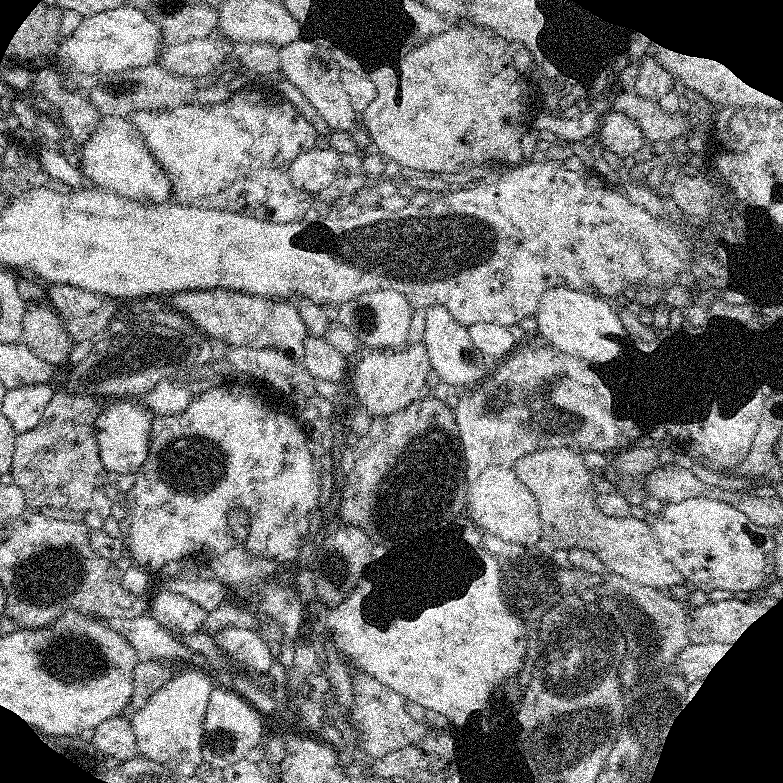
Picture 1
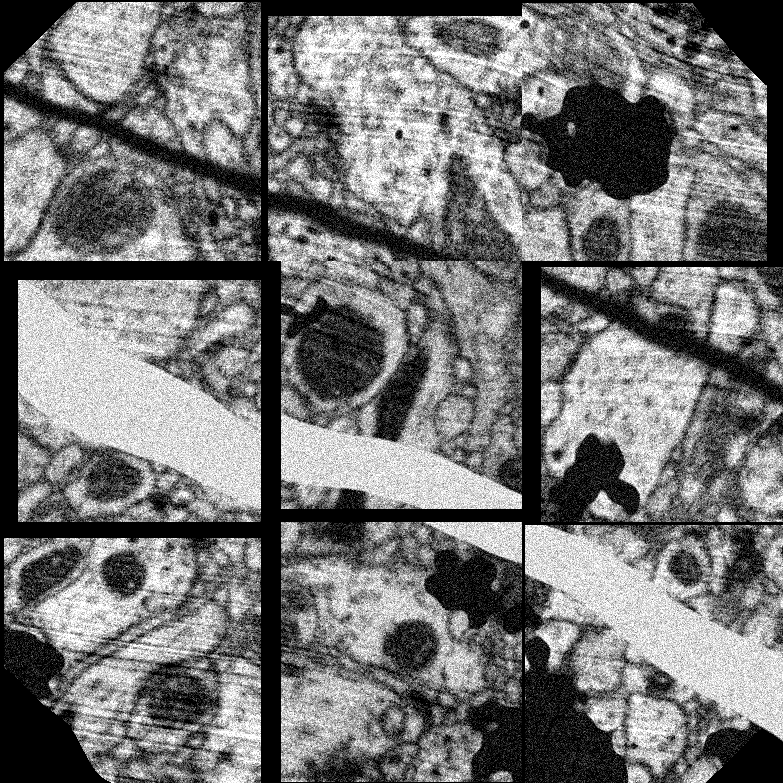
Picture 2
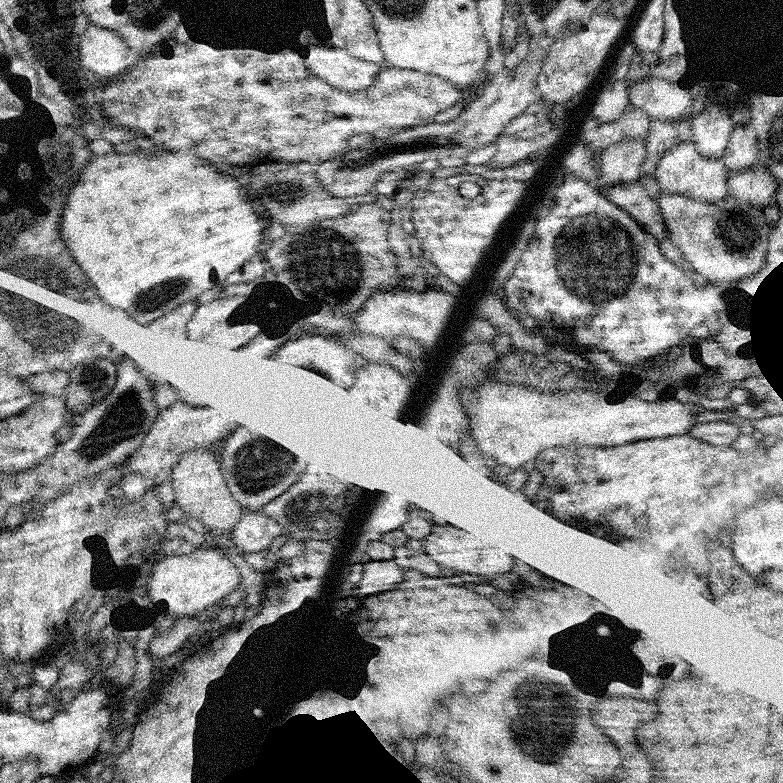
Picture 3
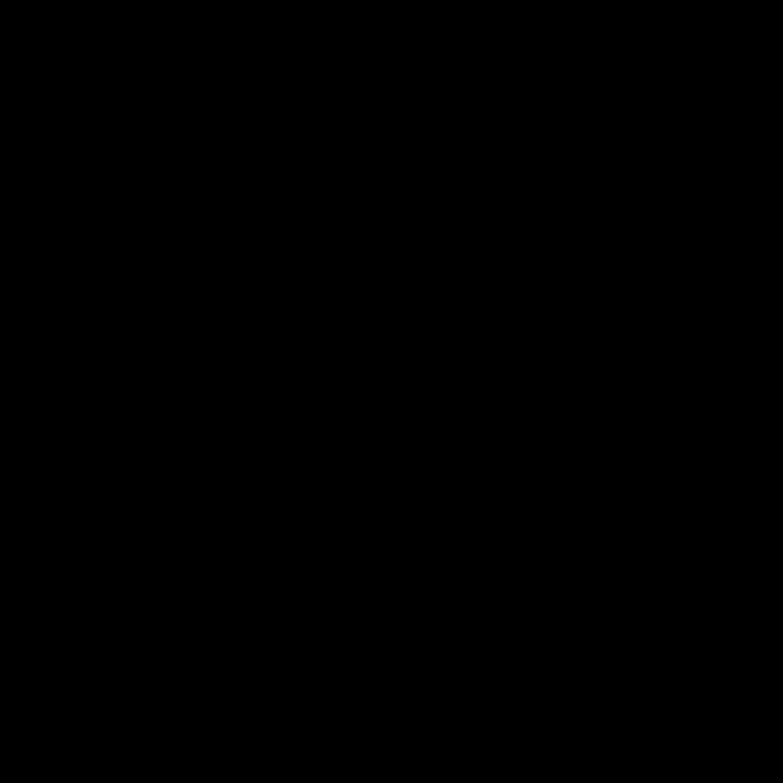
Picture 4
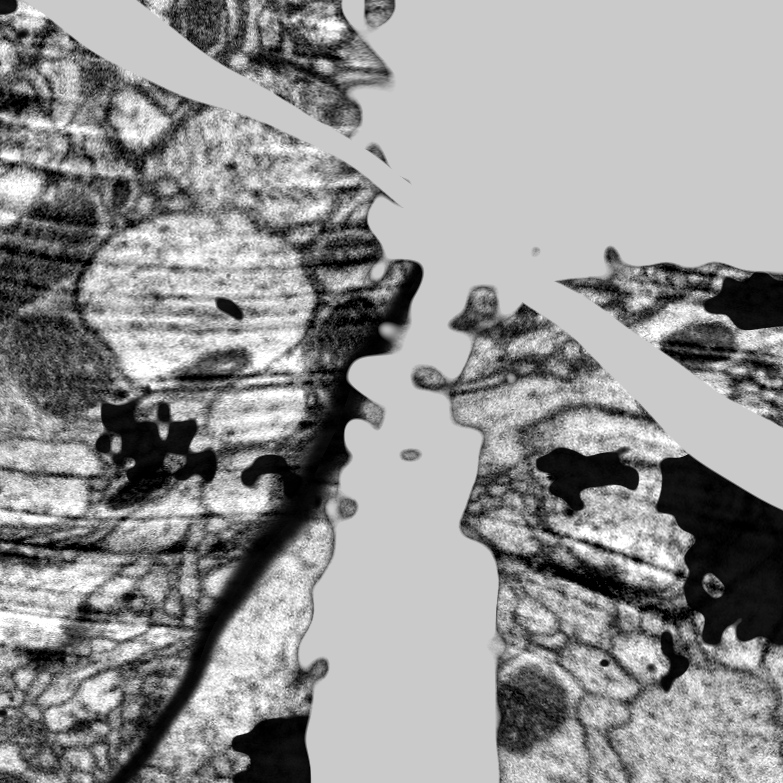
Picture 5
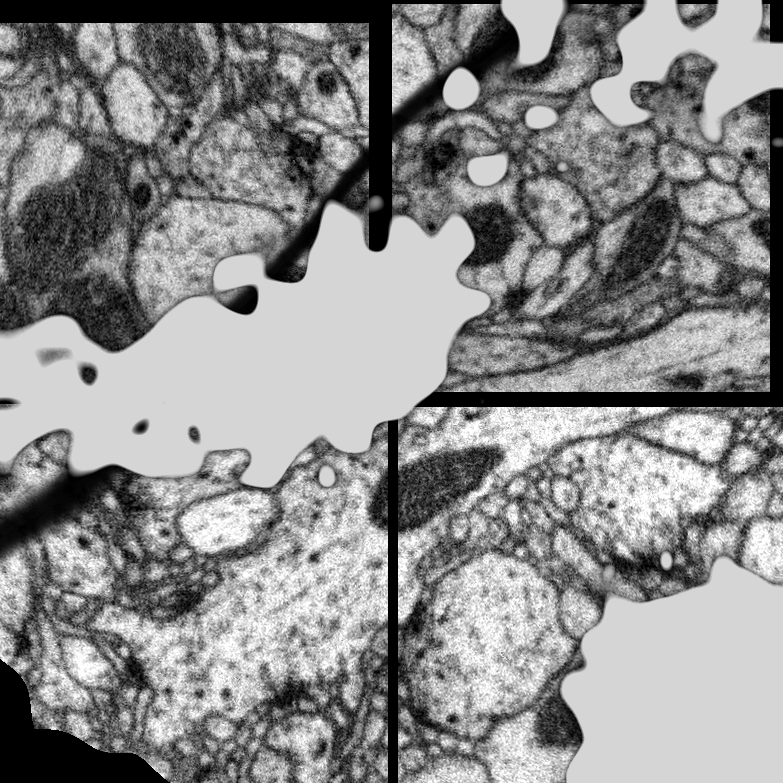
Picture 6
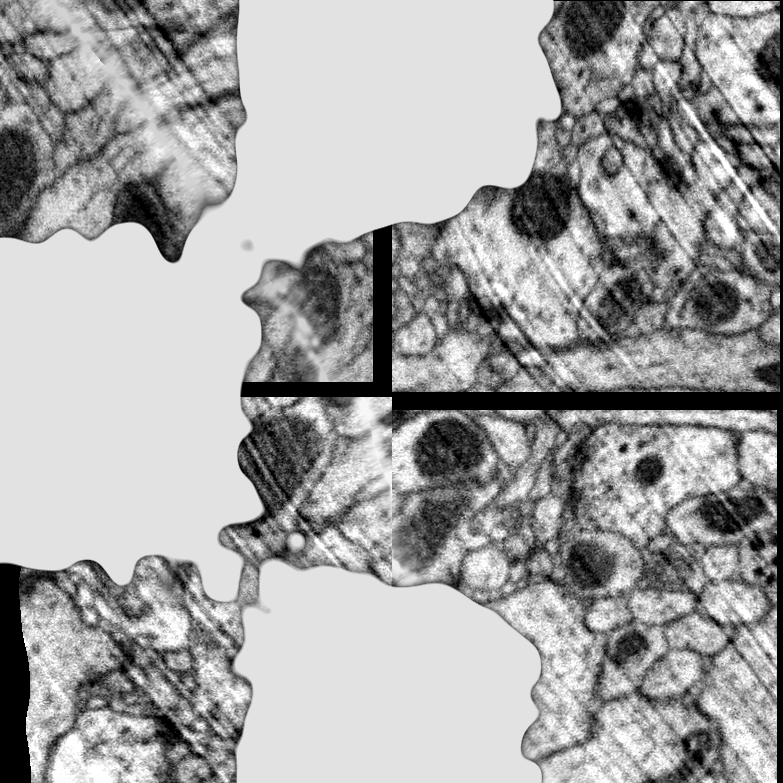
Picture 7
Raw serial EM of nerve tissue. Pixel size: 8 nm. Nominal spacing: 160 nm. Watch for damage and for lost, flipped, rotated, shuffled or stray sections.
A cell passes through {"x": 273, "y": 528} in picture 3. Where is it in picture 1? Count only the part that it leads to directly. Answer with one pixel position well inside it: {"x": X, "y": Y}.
{"x": 494, "y": 340}

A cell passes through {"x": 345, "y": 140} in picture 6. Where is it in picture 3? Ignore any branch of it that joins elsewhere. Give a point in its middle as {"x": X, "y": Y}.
{"x": 336, "y": 68}

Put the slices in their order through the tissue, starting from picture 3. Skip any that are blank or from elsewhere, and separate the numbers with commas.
3, 5, 6, 1, 7, 2

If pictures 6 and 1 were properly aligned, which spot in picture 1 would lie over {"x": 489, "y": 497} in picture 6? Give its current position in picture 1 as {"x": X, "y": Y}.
{"x": 387, "y": 212}

